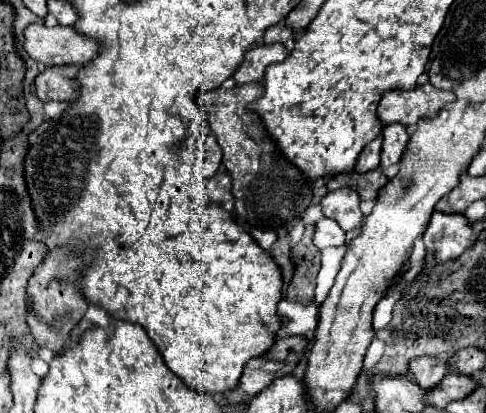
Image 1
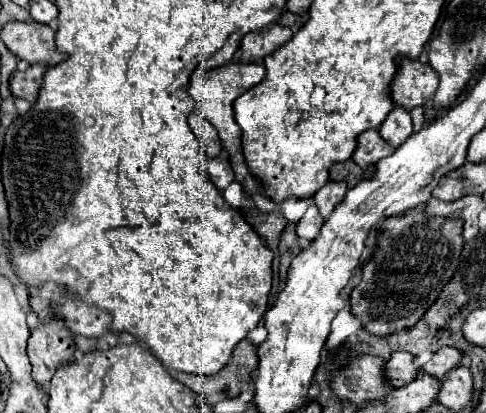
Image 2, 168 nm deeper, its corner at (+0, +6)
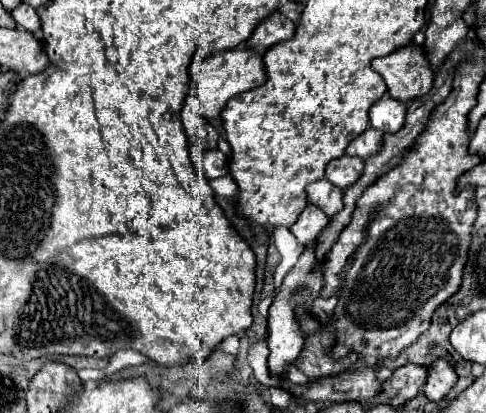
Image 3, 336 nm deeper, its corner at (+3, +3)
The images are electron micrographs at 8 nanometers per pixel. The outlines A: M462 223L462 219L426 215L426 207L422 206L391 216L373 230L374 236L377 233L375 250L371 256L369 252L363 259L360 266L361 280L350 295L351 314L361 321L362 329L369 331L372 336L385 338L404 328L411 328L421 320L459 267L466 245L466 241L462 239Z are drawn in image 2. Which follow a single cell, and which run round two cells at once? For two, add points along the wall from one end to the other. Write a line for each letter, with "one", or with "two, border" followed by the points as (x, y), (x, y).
A: one

